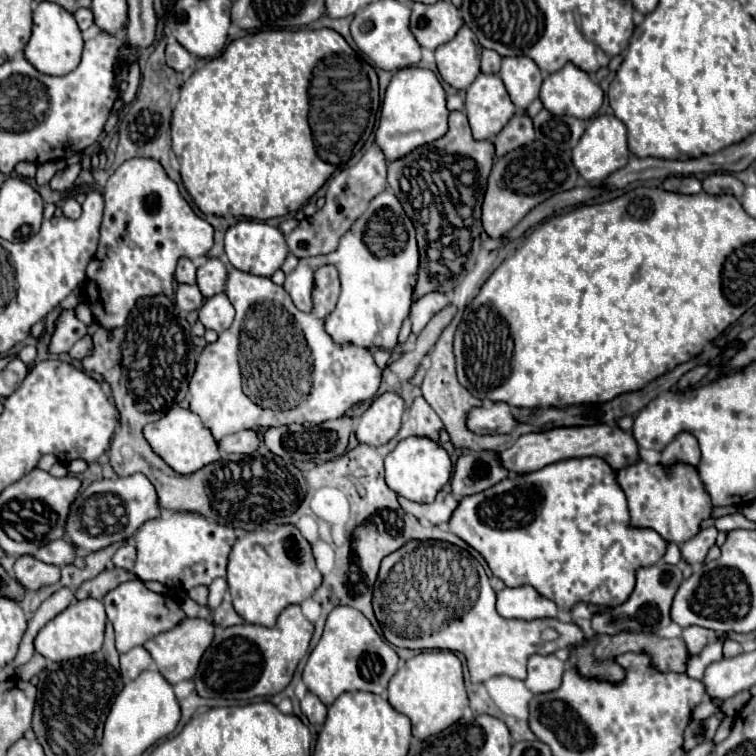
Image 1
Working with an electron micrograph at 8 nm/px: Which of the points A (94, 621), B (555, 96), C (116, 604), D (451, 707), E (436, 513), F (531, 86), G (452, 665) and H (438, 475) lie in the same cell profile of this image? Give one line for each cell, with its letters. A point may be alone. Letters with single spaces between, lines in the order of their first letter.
A
B
C
D G
E
F
H

